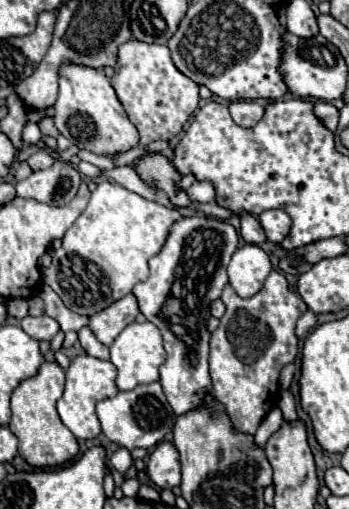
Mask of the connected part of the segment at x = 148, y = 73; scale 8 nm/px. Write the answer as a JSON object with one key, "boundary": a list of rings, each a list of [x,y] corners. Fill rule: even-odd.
{"boundary":[[[137,39],[121,45],[117,71],[111,79],[111,85],[119,101],[123,103],[129,121],[135,123],[141,135],[141,145],[149,145],[151,141],[161,139],[173,139],[183,129],[183,123],[197,109],[199,85],[175,67],[167,45],[149,45]]]}

